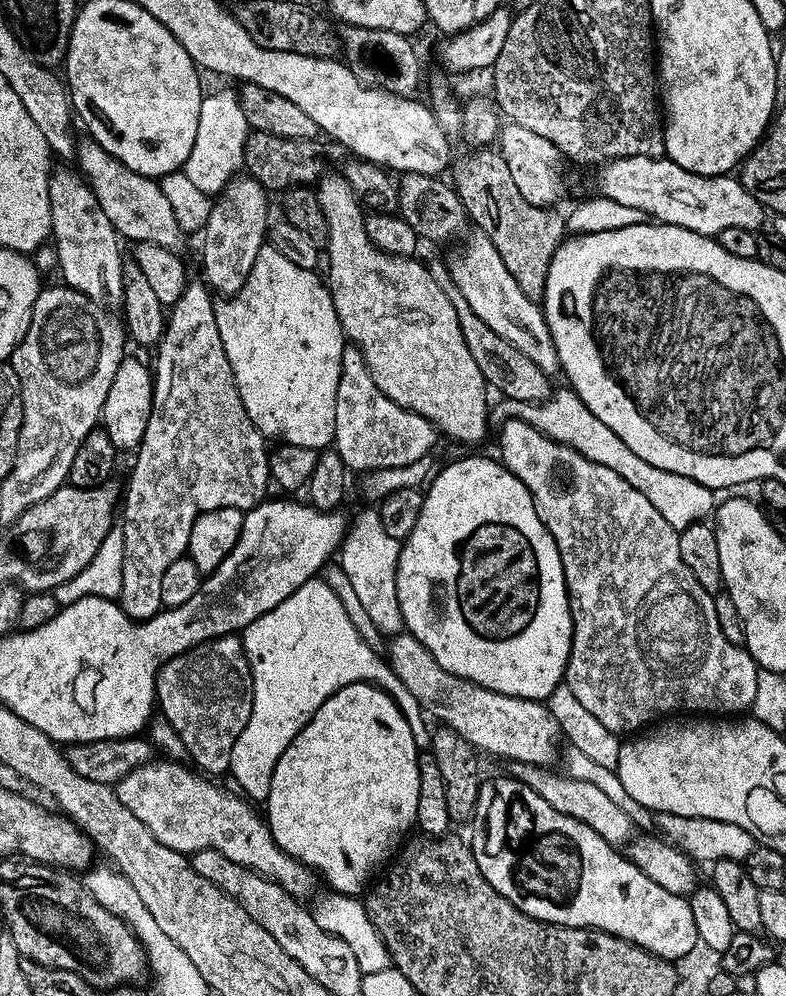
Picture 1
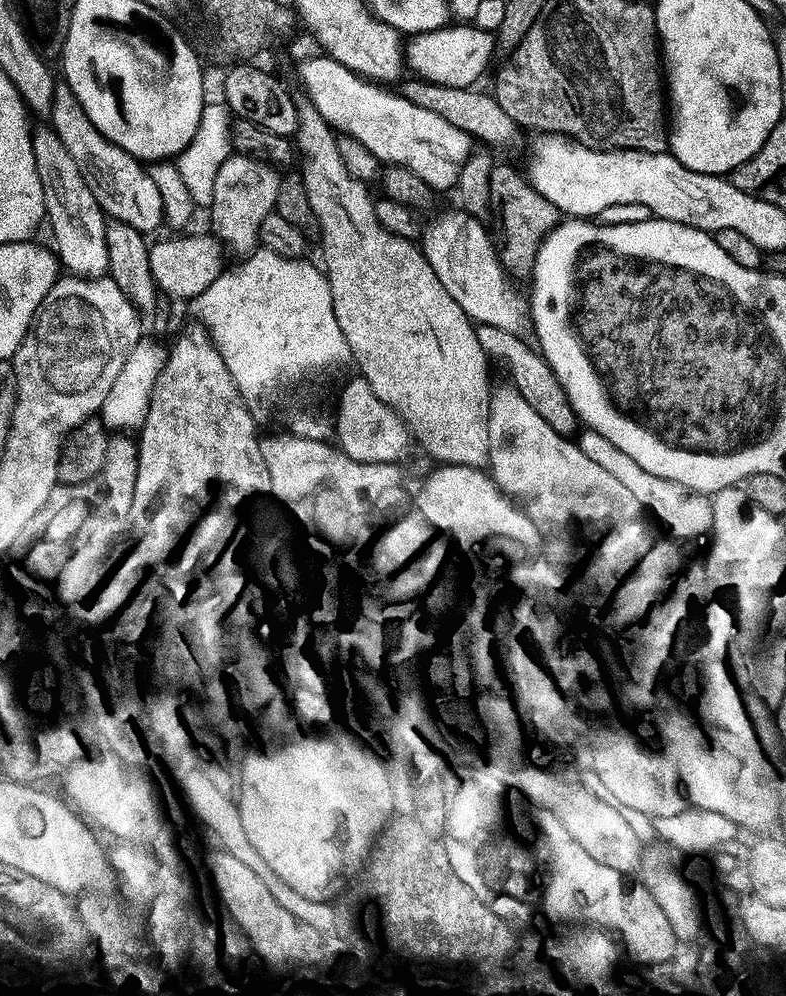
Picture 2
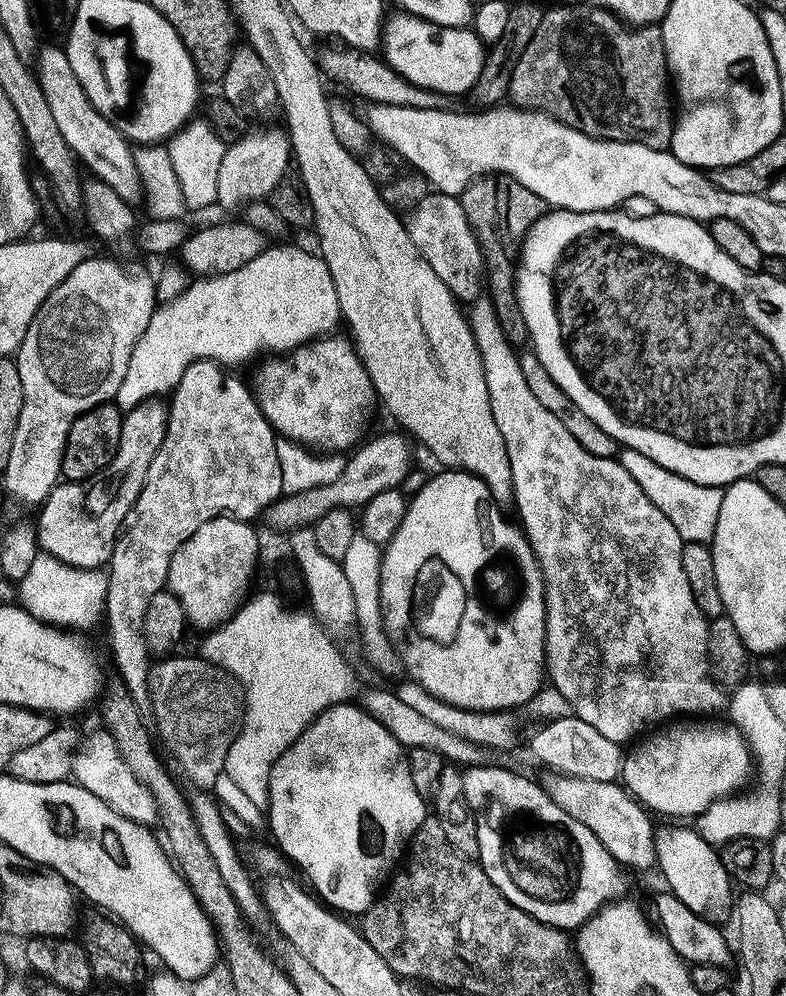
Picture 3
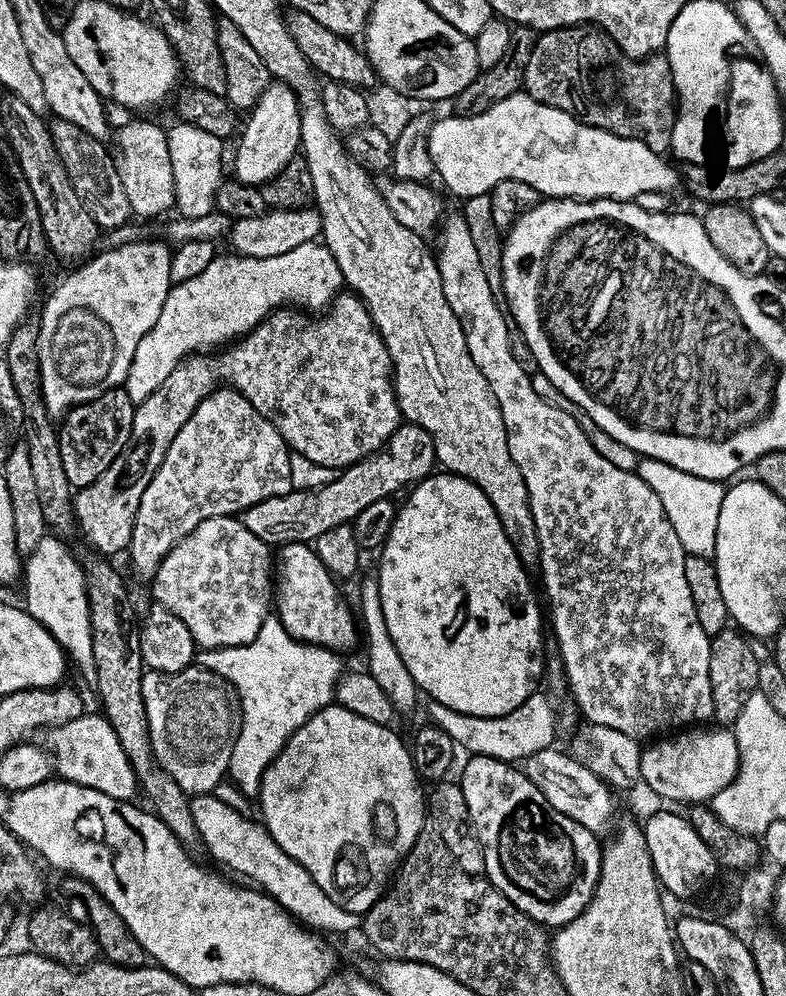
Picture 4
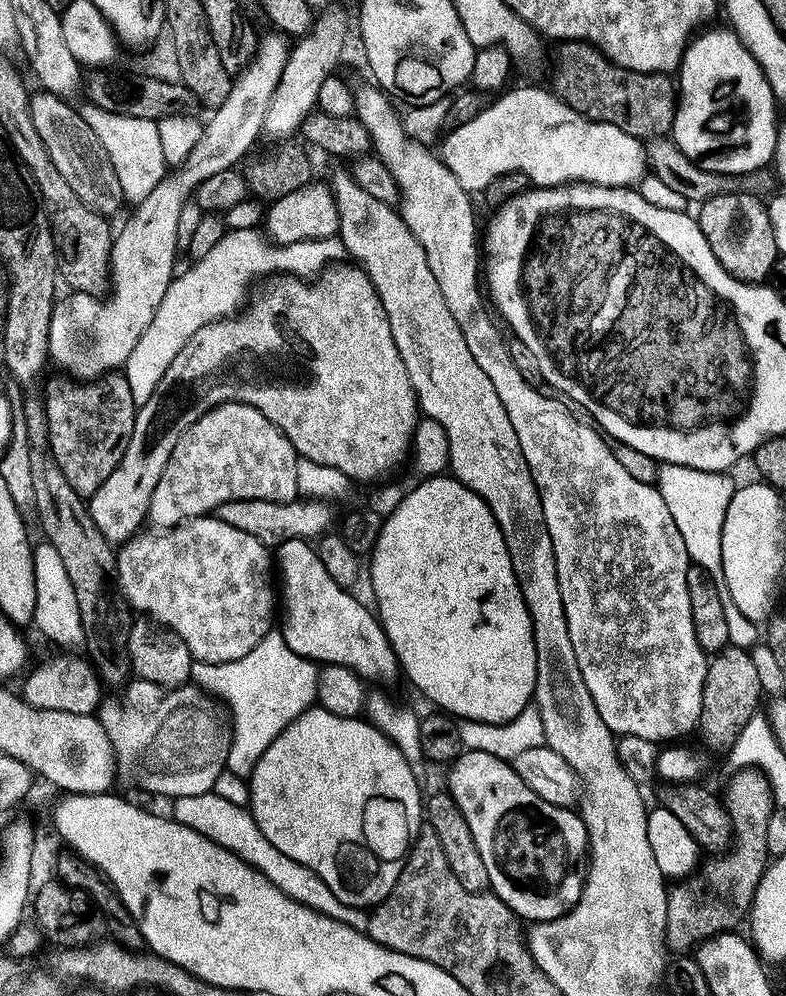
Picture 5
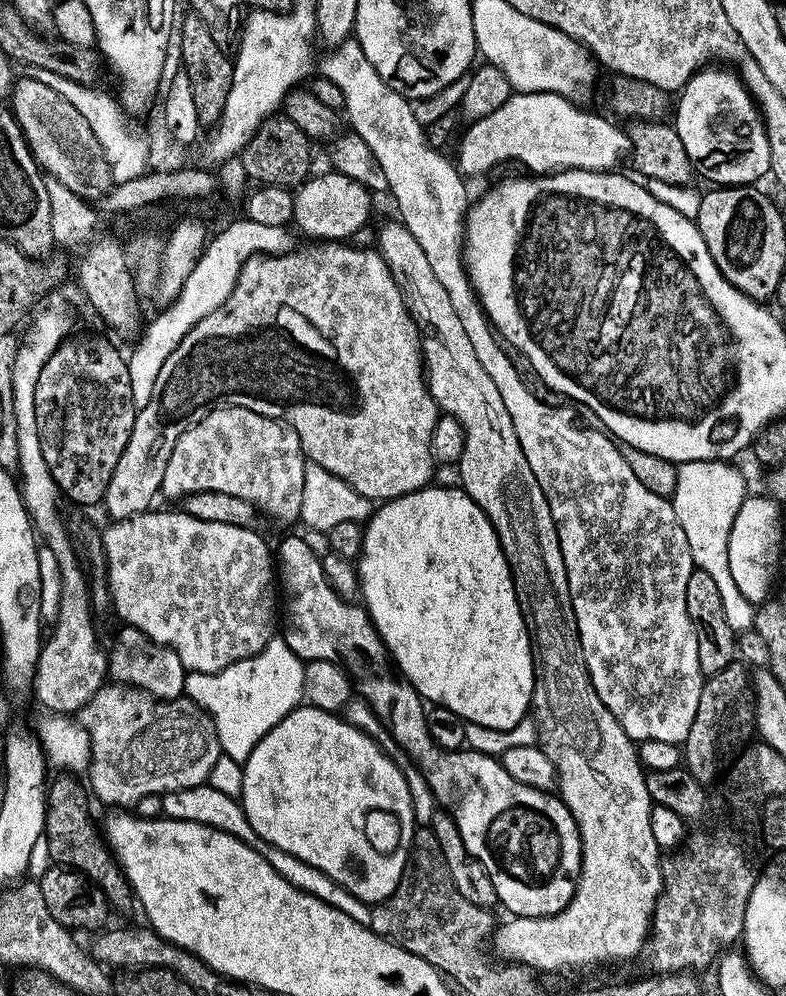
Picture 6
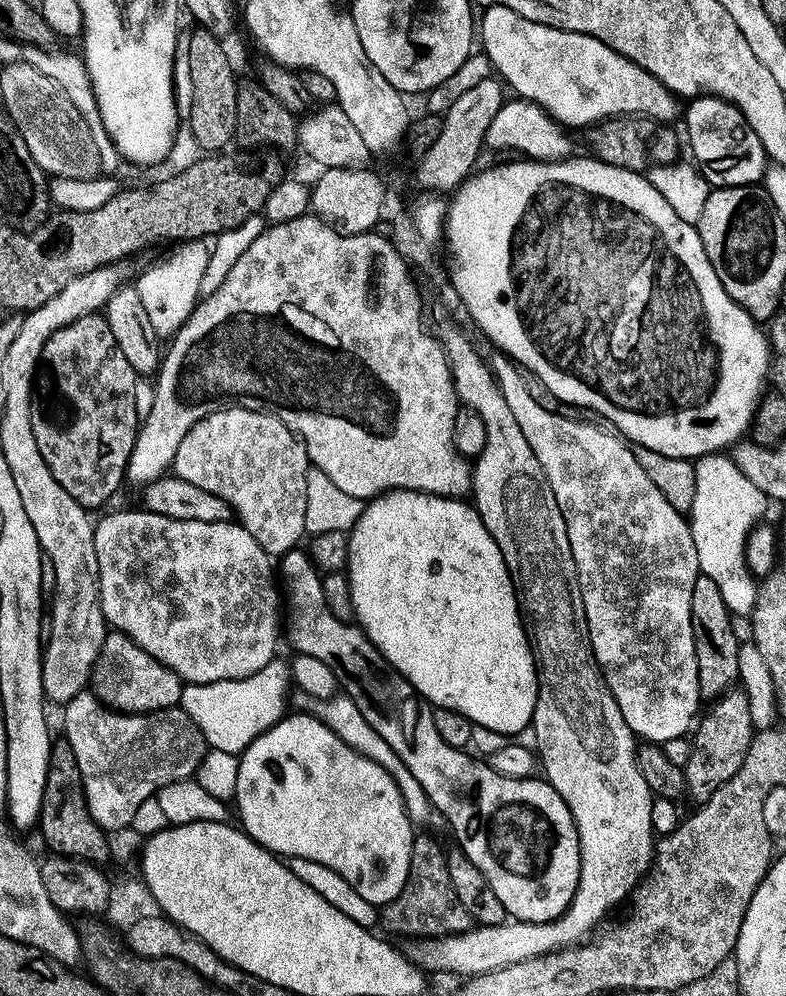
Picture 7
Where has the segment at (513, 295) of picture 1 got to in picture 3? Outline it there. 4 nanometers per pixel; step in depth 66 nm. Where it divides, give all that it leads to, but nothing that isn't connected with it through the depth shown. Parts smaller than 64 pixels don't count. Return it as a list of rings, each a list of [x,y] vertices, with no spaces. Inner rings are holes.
[[[435,190],[429,193],[421,198],[420,205],[407,213],[405,228],[422,258],[433,267],[434,274],[441,278],[457,301],[473,303],[481,297],[484,276],[483,256],[478,242],[466,220],[459,197]]]

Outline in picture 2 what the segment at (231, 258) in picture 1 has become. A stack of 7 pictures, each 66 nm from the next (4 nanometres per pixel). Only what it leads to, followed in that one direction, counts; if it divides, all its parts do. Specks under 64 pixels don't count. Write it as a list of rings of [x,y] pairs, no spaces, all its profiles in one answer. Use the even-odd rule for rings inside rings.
[[[239,154],[228,156],[218,170],[210,205],[211,231],[229,253],[237,252],[237,257],[243,258],[256,251],[262,220],[274,211],[278,202],[278,186],[282,176],[275,171],[279,172],[266,159]]]

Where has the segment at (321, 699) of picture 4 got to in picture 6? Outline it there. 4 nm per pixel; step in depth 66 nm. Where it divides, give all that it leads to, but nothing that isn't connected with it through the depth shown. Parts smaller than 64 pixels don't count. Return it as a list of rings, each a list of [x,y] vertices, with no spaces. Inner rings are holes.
[[[274,638],[256,656],[231,664],[221,672],[202,674],[188,672],[184,677],[184,696],[195,702],[214,722],[221,753],[237,762],[250,758],[251,751],[258,746],[260,739],[276,726],[292,711],[300,707],[304,696],[305,661],[297,657],[283,638]]]

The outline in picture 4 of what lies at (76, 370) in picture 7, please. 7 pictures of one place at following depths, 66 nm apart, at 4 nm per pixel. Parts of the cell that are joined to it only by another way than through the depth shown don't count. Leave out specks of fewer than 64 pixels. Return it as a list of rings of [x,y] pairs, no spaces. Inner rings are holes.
[[[123,387],[112,388],[90,402],[80,404],[69,412],[63,413],[58,424],[58,435],[62,467],[73,489],[90,486],[118,458],[118,454],[128,444],[132,433],[132,423],[136,413],[136,404]]]

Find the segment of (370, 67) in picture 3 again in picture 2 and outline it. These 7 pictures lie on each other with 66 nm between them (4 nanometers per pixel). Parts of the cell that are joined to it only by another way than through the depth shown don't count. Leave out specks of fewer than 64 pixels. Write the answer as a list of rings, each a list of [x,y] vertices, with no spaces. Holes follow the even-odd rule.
[[[404,78],[399,81],[398,91],[407,100],[414,102],[414,106],[422,106],[422,110],[434,110],[434,114],[438,114],[438,118],[446,118],[446,122],[450,122],[450,126],[458,126],[458,130],[467,132],[469,137],[475,138],[477,141],[479,141],[478,139],[489,140],[492,144],[515,142],[518,126],[512,121],[510,114],[506,114],[506,110],[502,110],[502,106],[498,106],[495,95],[488,93],[487,96],[484,92],[476,92],[475,87],[442,86],[423,78],[408,79]]]

